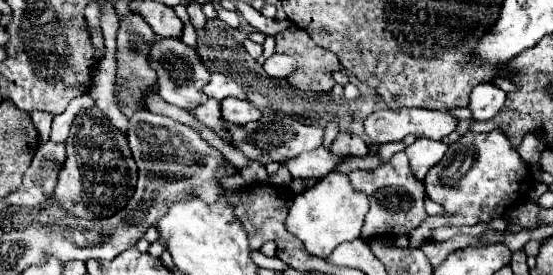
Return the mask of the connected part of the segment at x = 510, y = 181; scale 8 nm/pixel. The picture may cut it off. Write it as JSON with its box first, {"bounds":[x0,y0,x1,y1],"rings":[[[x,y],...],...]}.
{"bounds":[409,130,527,248],"rings":[[[501,130],[487,134],[467,132],[455,144],[449,146],[447,154],[439,164],[435,164],[425,180],[425,190],[429,198],[443,206],[443,216],[428,216],[419,228],[409,232],[410,248],[421,248],[431,242],[431,230],[441,226],[473,226],[479,222],[491,222],[493,218],[503,218],[515,204],[527,200],[527,164],[511,148],[509,138]]]}

